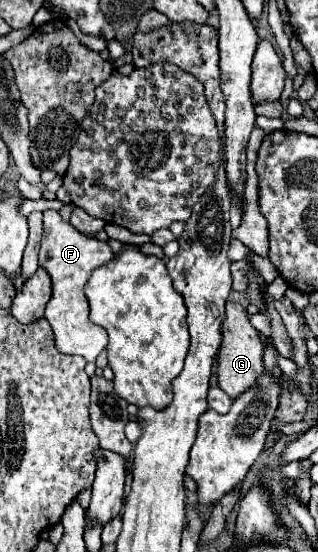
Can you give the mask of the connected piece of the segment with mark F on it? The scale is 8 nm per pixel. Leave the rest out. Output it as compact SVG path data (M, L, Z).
M43 211L43 225L45 233L41 239L39 265L47 269L53 281L53 297L47 303L45 319L51 323L55 345L59 347L59 351L67 355L81 355L87 361L95 361L97 355L107 347L109 337L103 327L97 327L89 321L85 285L91 277L91 271L95 267L101 267L103 263L109 263L115 257L115 253L107 243L81 235L77 229L71 227L71 223L65 223L57 211Z

